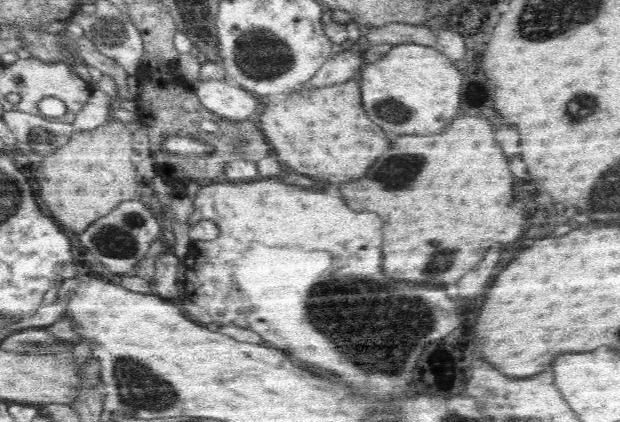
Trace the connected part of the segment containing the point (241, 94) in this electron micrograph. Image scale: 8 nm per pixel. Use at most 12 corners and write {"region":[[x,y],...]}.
{"region":[[199,80],[205,109],[231,121],[257,112],[257,98],[231,80]]}

